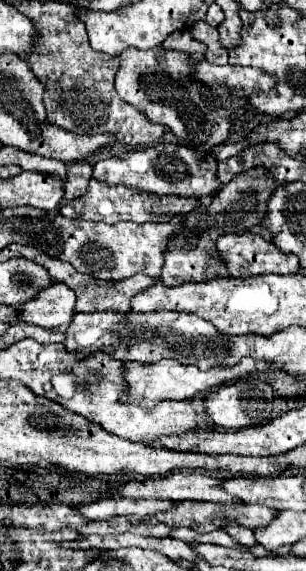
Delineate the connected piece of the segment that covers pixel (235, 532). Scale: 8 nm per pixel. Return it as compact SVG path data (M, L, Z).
M233 520L233 522L223 522L223 524L221 524L221 530L225 530L225 532L227 532L237 544L241 544L241 546L253 548L253 546L257 544L253 532L251 532L249 528L241 528L239 524L235 524L235 520Z

